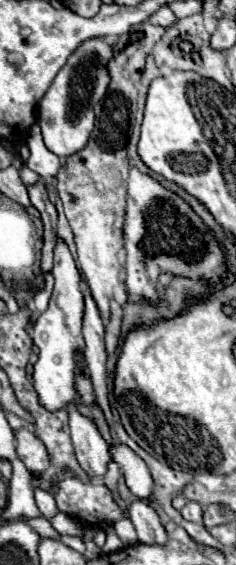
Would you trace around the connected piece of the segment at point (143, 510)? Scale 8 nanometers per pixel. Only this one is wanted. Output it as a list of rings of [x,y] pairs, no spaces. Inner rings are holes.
[[[136,500],[130,506],[130,520],[132,520],[134,528],[136,528],[140,544],[164,546],[168,542],[168,536],[166,536],[162,524],[158,520],[158,514],[156,514],[156,510],[148,502]]]

